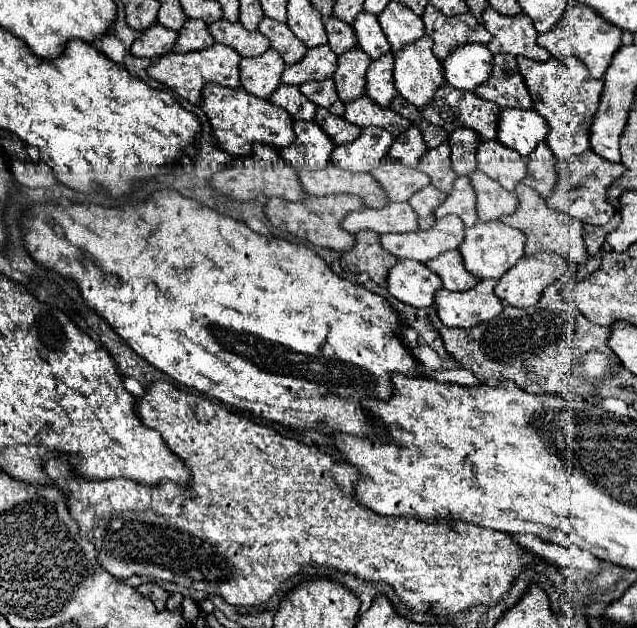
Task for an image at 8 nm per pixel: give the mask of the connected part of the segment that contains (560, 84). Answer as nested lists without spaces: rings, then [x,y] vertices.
[[[517,56],[519,72],[527,84],[533,100],[533,108],[549,124],[547,146],[557,160],[569,160],[575,154],[589,150],[589,124],[599,106],[599,96],[603,92],[603,80],[589,76],[589,70],[577,58],[549,58],[547,62],[533,62],[525,56]]]

